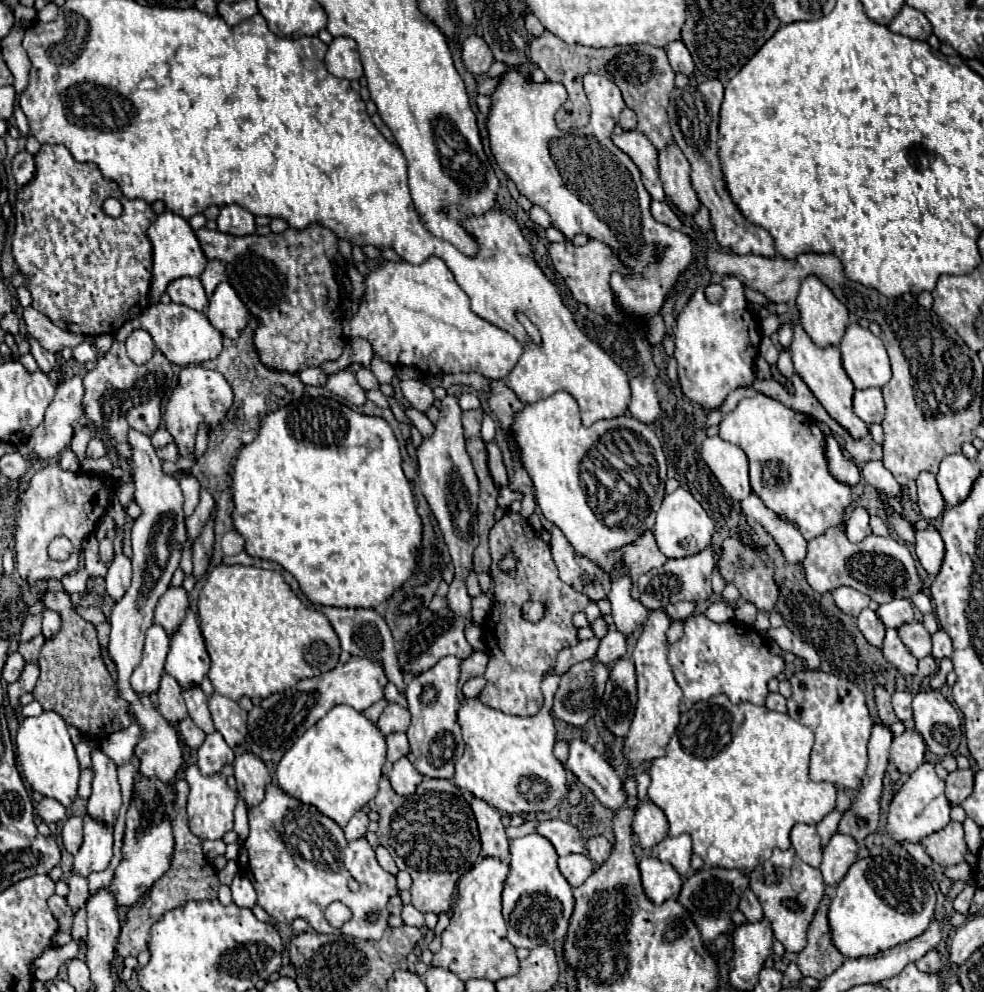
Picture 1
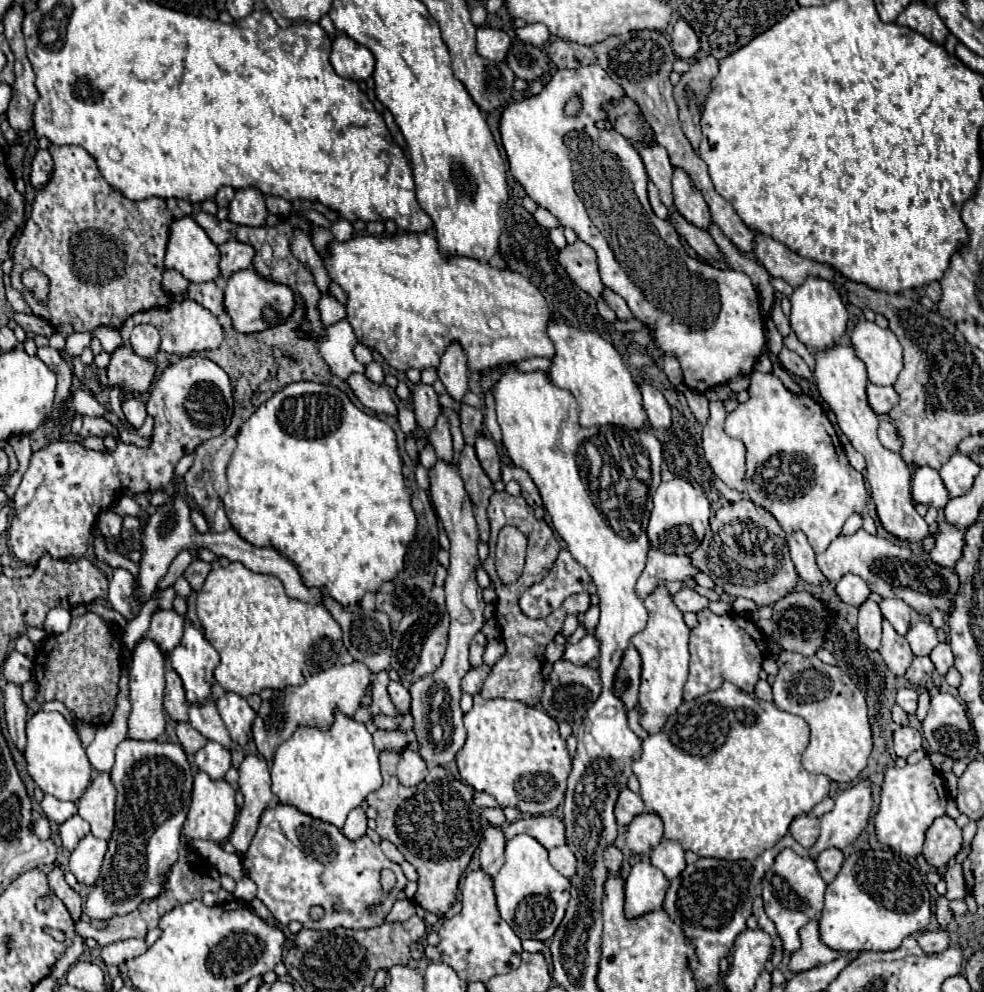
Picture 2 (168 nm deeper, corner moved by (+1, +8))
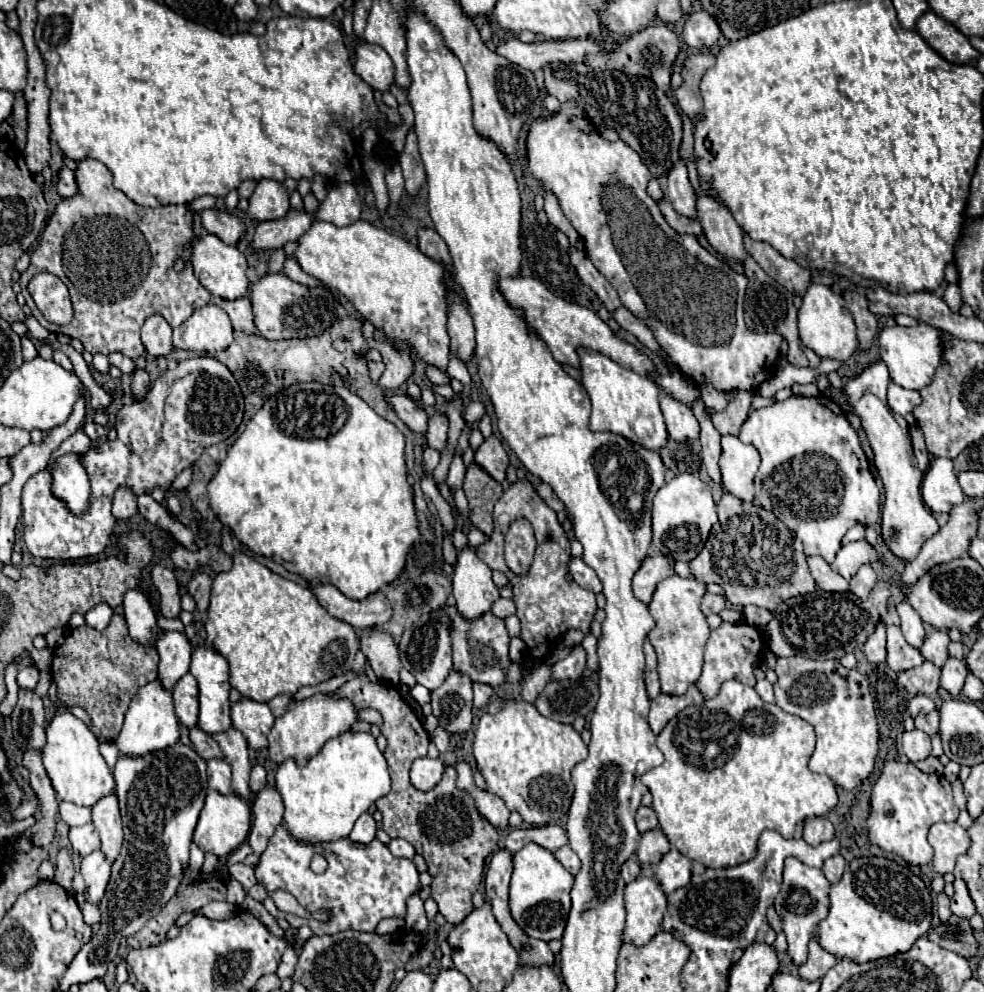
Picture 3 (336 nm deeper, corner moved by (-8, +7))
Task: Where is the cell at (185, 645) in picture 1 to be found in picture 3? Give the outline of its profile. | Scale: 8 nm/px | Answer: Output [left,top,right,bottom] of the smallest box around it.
[190,647,232,735]

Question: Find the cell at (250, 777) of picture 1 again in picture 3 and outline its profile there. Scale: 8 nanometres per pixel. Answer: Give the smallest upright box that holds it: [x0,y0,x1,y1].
[248,787,284,855]

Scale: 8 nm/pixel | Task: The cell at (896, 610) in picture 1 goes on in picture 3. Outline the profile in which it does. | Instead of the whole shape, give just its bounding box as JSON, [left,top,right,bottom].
[898,601,926,649]

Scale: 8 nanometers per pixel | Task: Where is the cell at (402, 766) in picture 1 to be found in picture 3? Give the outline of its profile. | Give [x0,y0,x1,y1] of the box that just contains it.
[410,757,444,791]

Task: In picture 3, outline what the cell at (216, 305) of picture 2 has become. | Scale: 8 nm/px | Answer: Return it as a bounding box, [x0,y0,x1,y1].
[216,297,258,335]

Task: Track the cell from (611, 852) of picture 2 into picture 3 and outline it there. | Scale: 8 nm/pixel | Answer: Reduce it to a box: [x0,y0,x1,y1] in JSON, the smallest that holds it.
[622,859,640,883]

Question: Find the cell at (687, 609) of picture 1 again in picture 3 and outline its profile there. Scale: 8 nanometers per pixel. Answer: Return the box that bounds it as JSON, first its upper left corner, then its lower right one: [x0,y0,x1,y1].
[702,593,726,615]

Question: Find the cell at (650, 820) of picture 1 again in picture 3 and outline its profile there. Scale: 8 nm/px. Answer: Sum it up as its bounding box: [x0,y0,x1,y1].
[638,829,670,865]

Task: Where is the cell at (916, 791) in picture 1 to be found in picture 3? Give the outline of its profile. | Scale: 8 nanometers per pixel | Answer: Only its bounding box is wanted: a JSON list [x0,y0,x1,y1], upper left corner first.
[866,759,958,865]

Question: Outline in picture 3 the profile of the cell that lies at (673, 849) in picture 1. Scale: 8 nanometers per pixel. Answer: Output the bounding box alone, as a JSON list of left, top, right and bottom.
[654,847,692,895]

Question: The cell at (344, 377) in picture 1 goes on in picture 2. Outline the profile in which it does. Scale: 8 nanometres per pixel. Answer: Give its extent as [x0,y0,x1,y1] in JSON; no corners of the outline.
[347,374,397,414]

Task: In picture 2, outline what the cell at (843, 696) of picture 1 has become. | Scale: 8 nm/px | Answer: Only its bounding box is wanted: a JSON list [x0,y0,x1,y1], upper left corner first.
[773,652,873,784]

